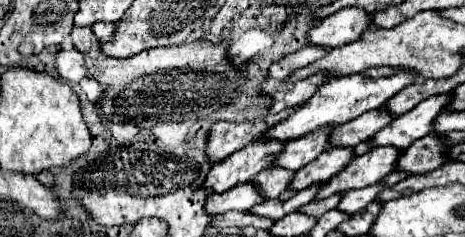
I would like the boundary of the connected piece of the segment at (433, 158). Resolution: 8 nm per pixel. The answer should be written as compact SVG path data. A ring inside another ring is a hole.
M430 133L402 151L394 169L408 175L422 175L434 171L442 163L446 163L446 147L440 143L438 135Z

